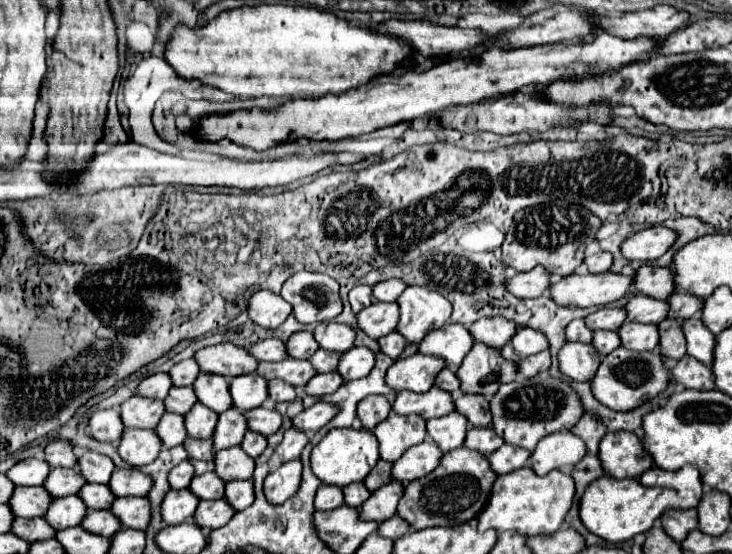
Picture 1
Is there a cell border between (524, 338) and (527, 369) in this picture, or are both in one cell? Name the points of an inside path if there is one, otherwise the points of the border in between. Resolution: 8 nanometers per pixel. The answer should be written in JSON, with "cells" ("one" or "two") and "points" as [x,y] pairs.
{"cells":"two","points":[[520,358],[532,356],[532,354],[538,354],[538,352],[542,352],[542,350],[549,349]]}

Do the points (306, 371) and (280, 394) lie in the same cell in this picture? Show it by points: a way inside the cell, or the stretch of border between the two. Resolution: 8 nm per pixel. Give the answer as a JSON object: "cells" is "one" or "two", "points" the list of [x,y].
{"cells":"two","points":[[269,381],[276,378],[281,378],[283,381],[289,382],[290,384],[292,384],[292,386],[295,386],[299,389]]}

